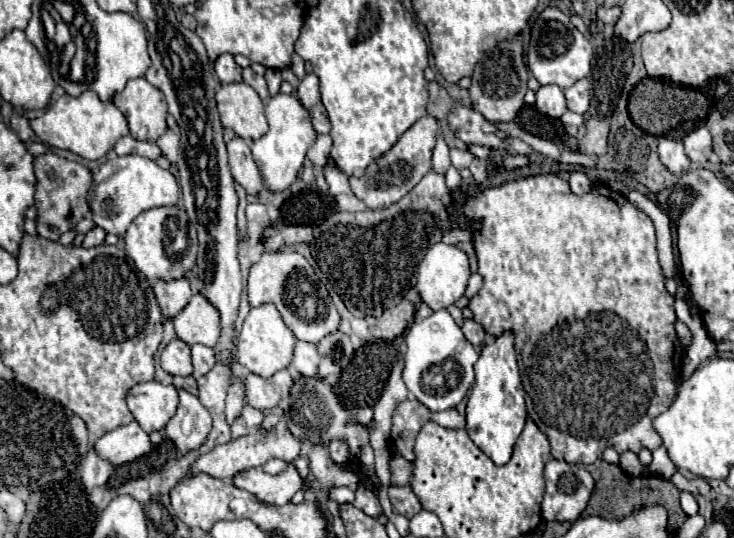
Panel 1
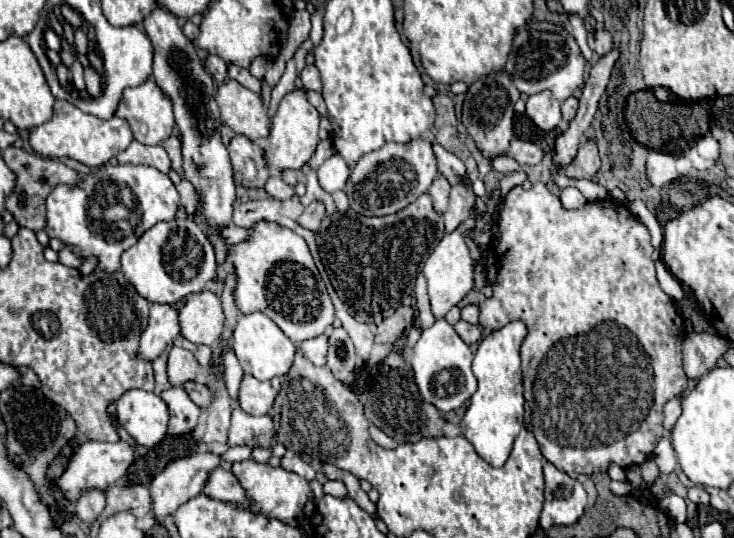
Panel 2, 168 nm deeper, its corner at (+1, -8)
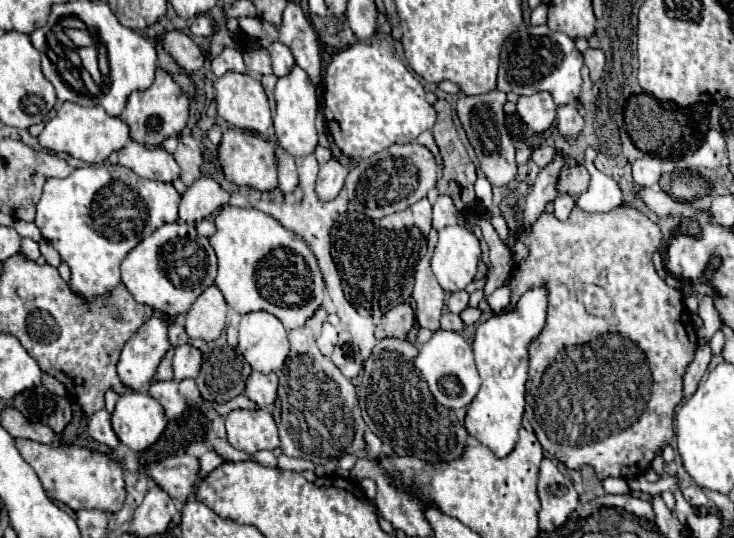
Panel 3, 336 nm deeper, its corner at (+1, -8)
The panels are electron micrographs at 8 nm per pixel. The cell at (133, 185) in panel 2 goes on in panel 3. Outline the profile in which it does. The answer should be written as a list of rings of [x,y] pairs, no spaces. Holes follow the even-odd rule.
[[[95,164],[77,168],[67,178],[49,178],[37,204],[35,224],[69,264],[71,292],[95,300],[121,284],[119,266],[145,236],[177,220],[179,202],[181,196],[173,184],[143,180],[121,164]]]

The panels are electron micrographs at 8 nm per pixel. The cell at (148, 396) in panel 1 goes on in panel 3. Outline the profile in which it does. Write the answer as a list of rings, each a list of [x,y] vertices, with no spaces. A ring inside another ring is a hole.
[[[147,392],[121,394],[111,422],[119,442],[133,452],[141,452],[155,444],[167,426],[161,404]]]

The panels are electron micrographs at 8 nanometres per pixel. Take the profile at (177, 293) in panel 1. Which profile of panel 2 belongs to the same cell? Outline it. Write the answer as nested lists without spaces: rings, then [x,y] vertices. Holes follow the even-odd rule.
[[[149,304],[149,326],[141,334],[139,354],[155,360],[179,336],[177,308],[171,304]]]

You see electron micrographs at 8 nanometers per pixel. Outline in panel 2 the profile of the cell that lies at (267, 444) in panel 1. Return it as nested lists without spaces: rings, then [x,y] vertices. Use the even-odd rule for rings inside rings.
[[[199,452],[193,454],[189,458],[181,458],[175,460],[173,464],[169,464],[161,474],[155,476],[155,480],[151,482],[151,496],[153,496],[153,512],[155,512],[155,520],[161,520],[169,514],[173,514],[181,504],[185,504],[187,500],[195,498],[207,484],[207,476],[211,476],[211,472],[215,468],[223,466],[223,458],[219,454],[211,454],[211,452]]]

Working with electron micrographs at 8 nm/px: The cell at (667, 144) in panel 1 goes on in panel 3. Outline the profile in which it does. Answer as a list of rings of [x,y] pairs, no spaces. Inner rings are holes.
[[[649,154],[635,160],[631,164],[631,168],[633,168],[633,180],[639,186],[655,186],[659,176],[663,174],[663,162],[659,158],[649,156]]]

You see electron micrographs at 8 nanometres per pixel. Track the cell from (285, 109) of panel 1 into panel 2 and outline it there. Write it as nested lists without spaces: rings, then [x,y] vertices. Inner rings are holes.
[[[293,90],[279,102],[279,108],[271,118],[271,132],[265,150],[267,166],[277,172],[301,170],[313,156],[317,142],[319,142],[319,112],[305,100],[301,90]]]

